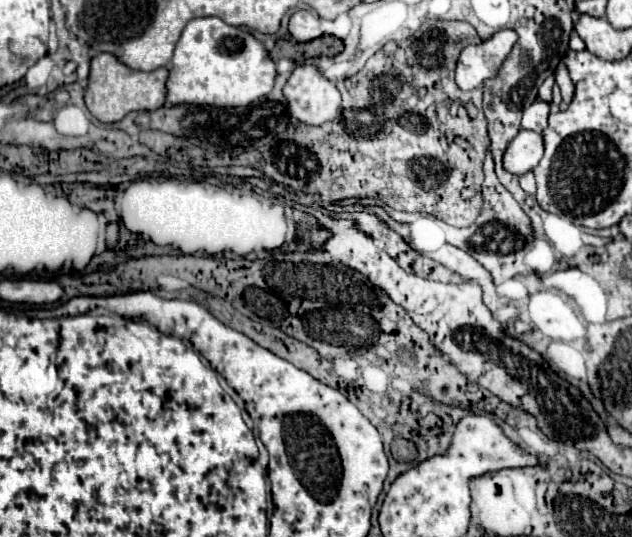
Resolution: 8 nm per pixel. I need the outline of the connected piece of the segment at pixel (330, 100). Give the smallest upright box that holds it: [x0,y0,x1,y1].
[283,64,341,126]

